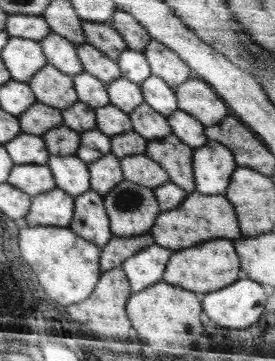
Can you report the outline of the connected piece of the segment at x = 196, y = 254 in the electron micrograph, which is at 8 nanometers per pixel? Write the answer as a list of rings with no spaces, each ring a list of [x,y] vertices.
[[[211,239],[199,245],[193,245],[193,248],[175,251],[175,260],[171,260],[171,264],[166,264],[162,282],[191,289],[191,292],[200,292],[201,295],[229,287],[236,282],[239,268],[242,267],[239,266],[239,258],[235,254],[236,248],[233,248],[233,245],[229,239]]]

